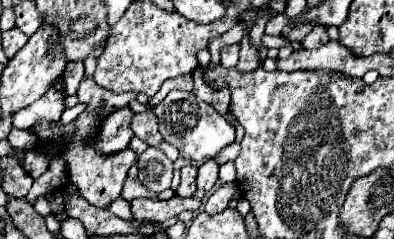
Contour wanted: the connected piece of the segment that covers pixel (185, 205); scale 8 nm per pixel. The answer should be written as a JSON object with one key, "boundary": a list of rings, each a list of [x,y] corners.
{"boundary":[[[174,195],[168,201],[158,201],[158,199],[134,199],[130,201],[132,205],[132,213],[138,221],[156,221],[156,223],[164,223],[172,217],[178,217],[182,211],[190,209],[190,211],[198,211],[202,207],[202,201],[196,197],[184,199]]]}

